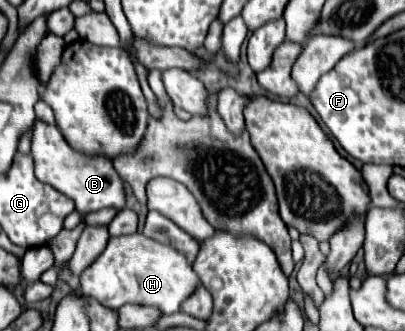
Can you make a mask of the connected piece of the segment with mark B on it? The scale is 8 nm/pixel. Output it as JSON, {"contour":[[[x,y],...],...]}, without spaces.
{"contour":[[[34,122],[32,128],[32,156],[36,178],[44,184],[50,184],[64,196],[72,198],[76,210],[82,214],[96,212],[102,208],[122,210],[126,206],[124,182],[112,166],[112,160],[106,156],[90,156],[74,150],[60,134],[56,126],[46,126],[44,122]]]}

